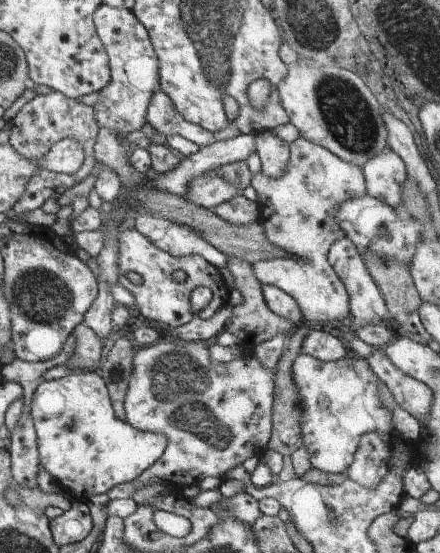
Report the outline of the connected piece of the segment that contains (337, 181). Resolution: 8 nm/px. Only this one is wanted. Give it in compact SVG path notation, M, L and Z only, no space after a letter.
M302 137L289 144L289 151L291 154L287 168L278 179L272 179L262 171L251 179L251 185L259 196L260 222L265 228L266 239L286 251L289 257L255 262L252 265L253 271L262 286L278 286L294 296L301 307L304 320L312 321L317 326L324 321L342 321L349 317L349 295L342 280L328 263L327 255L333 243L346 235L346 229L336 222L339 207L349 199L367 195L363 169Z

